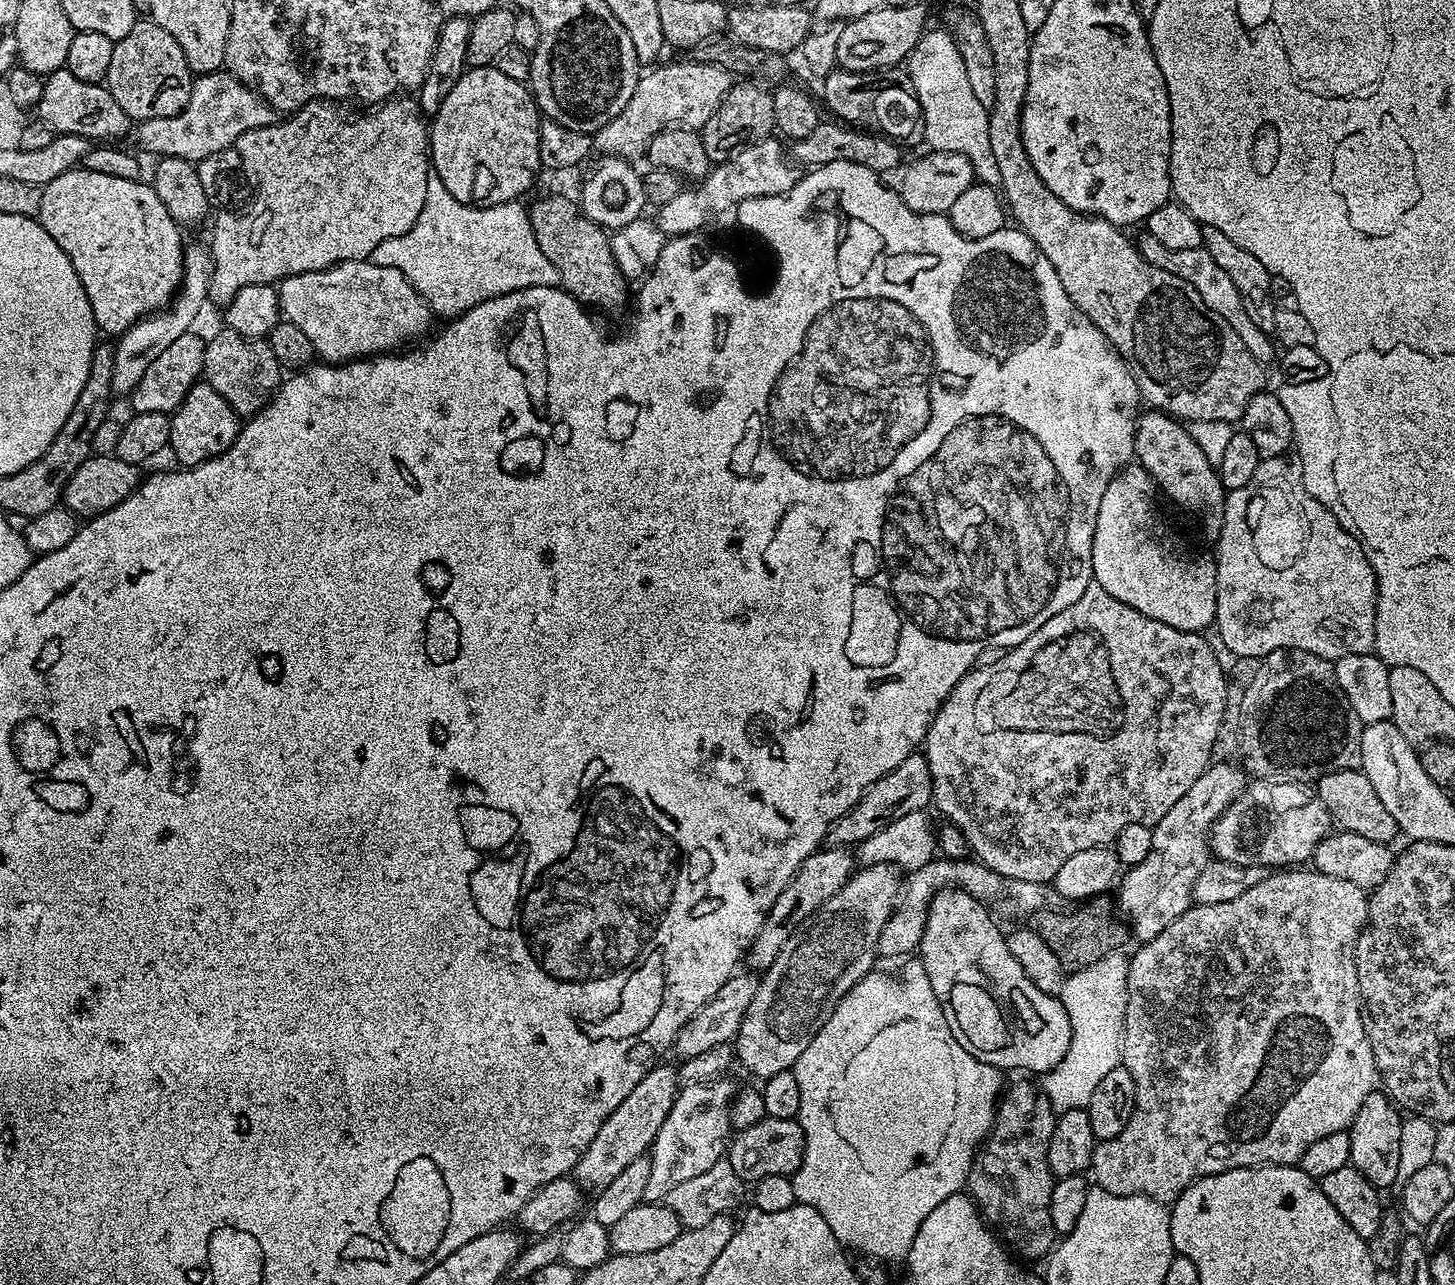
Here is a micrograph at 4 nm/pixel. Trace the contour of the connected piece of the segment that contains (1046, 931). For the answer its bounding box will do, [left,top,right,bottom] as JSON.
[1030,898,1130,974]

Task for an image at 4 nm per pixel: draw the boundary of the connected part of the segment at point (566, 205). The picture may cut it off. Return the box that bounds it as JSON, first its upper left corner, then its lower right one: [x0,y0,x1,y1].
[531,196,630,312]

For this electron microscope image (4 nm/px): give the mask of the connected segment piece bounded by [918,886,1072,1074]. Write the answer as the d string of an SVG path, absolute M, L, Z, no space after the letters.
M955 886L939 889L926 904L924 926L918 941L918 959L924 964L926 978L930 978L930 986L934 986L934 994L946 1014L946 1022L950 1026L954 1038L958 1038L962 1050L966 1050L976 1060L981 1060L983 1064L989 1064L1001 1070L1025 1068L1028 1072L1046 1074L1054 1066L1058 1066L1058 1062L1064 1060L1066 1050L1070 1050L1072 1045L1070 1018L1066 1014L1061 1000L1050 994L1042 994L1042 990L1038 990L1038 986L1034 986L1034 982L1030 982L1030 978L1026 978L1026 970L1022 970L1022 966L1018 966L1018 961L1014 959L1014 954L1010 954L1005 933L1003 931L1000 933L999 926L992 919L994 919L993 913L985 908L983 904L978 903L969 892L964 892Z

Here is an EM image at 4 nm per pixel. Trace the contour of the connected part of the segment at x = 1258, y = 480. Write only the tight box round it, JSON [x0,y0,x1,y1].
[1214,454,1376,661]

